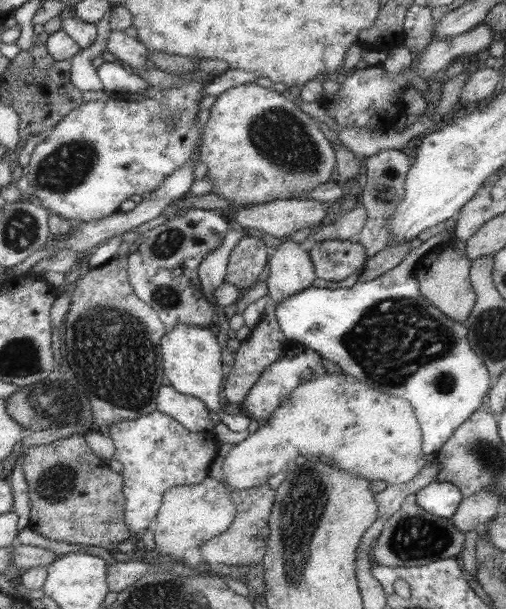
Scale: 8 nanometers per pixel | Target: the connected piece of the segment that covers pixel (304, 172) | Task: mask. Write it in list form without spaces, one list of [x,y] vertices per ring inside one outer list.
[[[254,83],[237,85],[221,95],[210,108],[211,116],[203,127],[199,162],[207,166],[206,177],[213,181],[213,195],[229,199],[234,206],[254,206],[299,195],[309,195],[318,185],[330,180],[336,170],[333,144],[320,131],[318,123],[299,110],[286,94]]]

